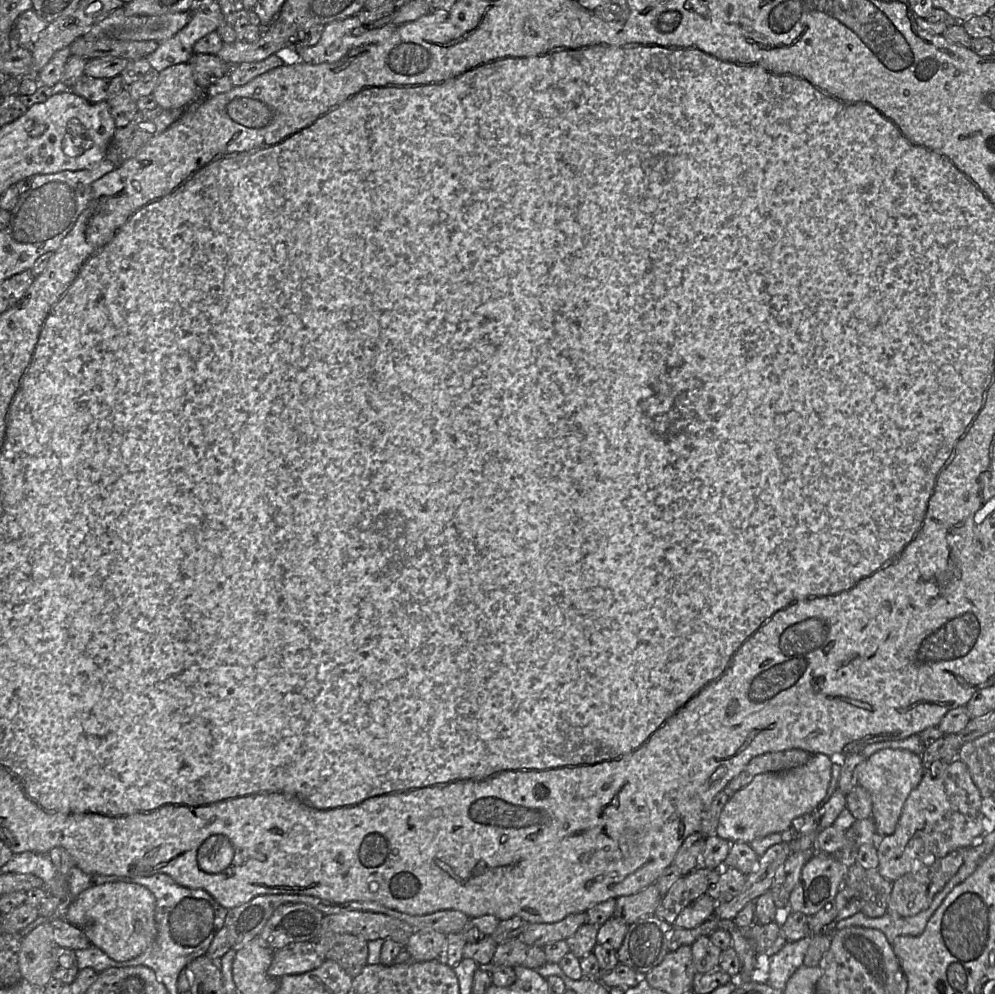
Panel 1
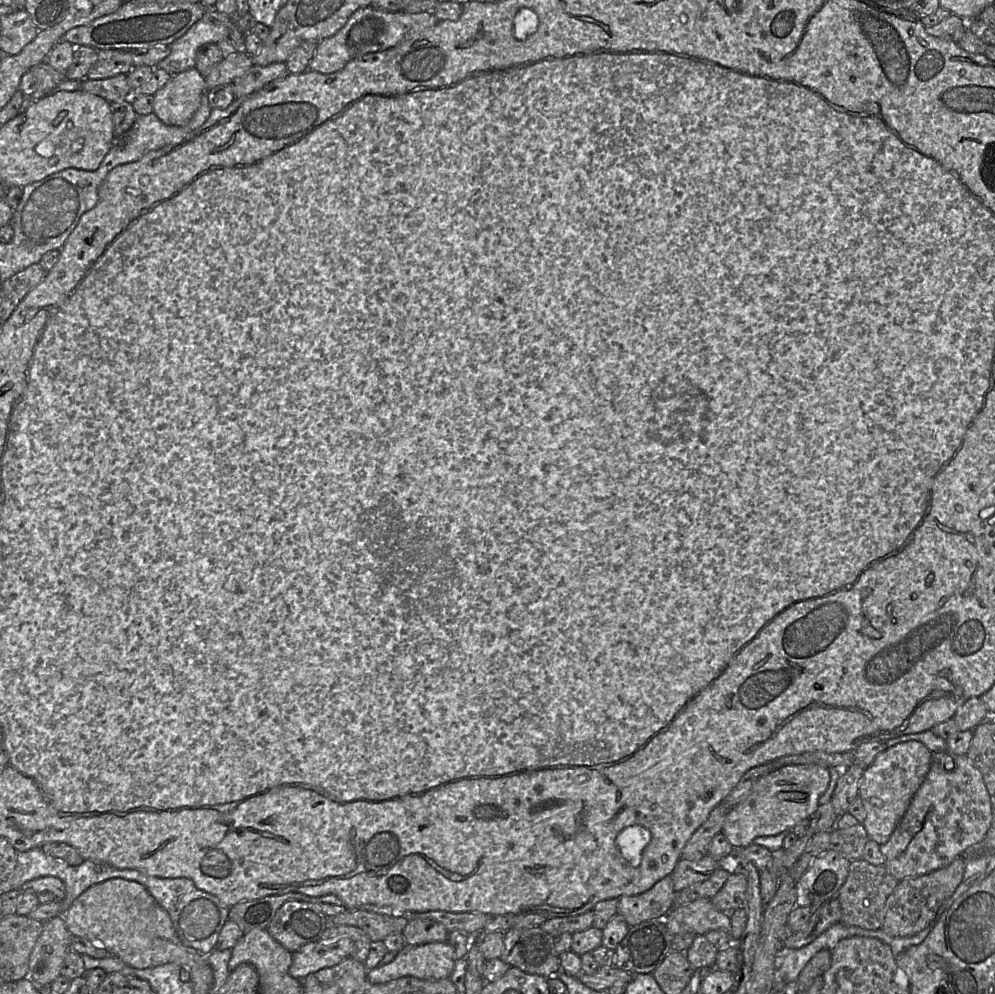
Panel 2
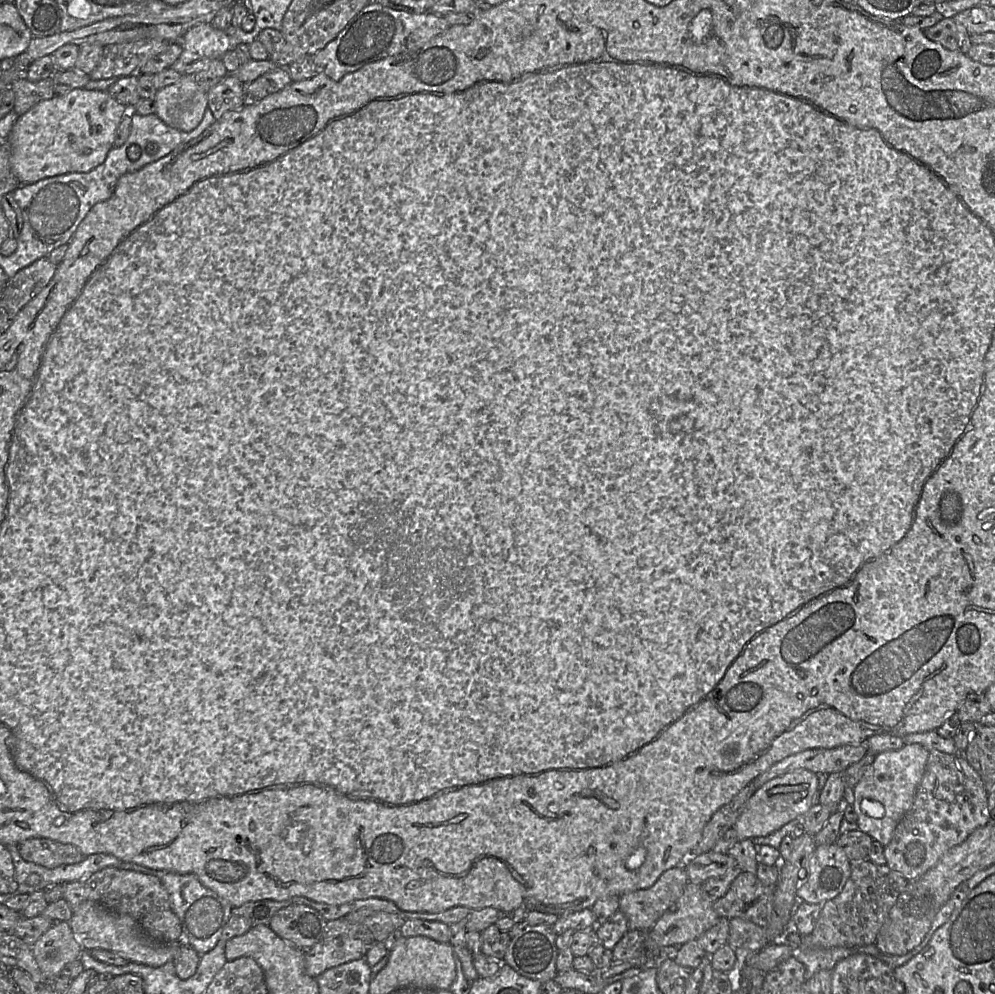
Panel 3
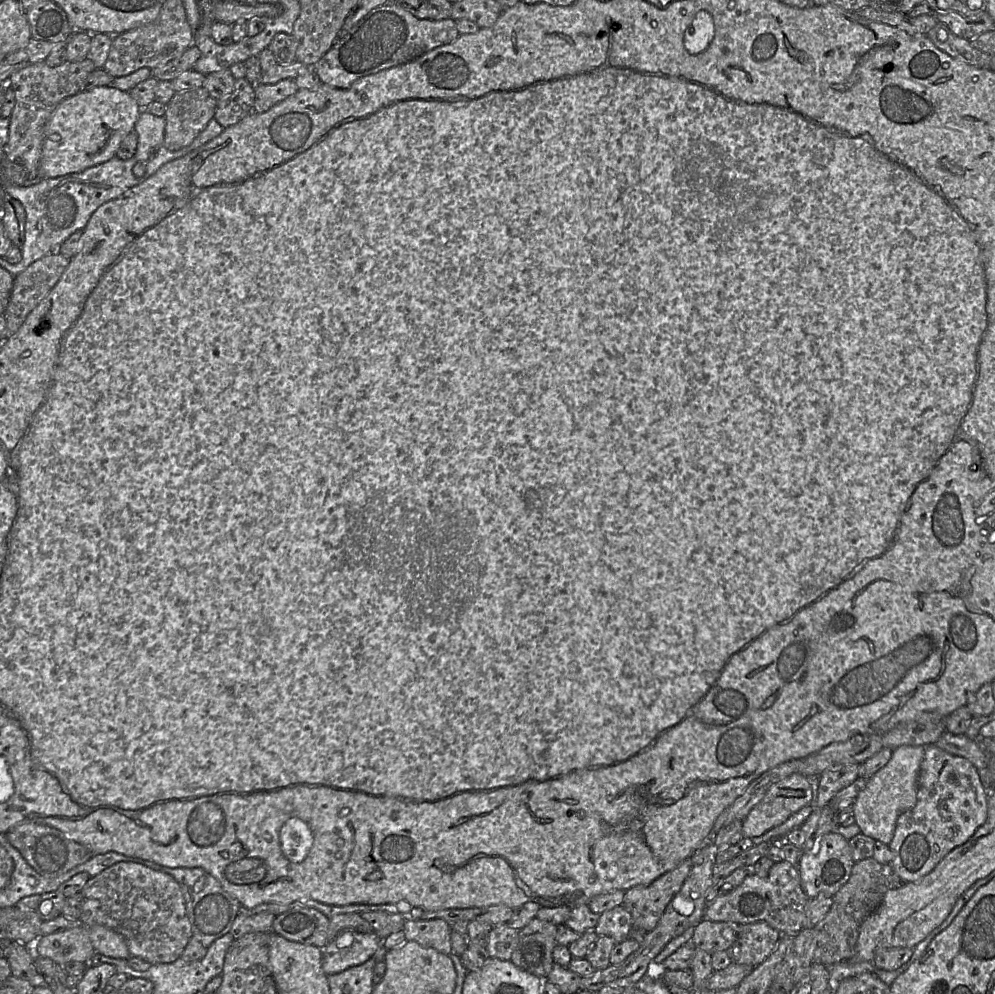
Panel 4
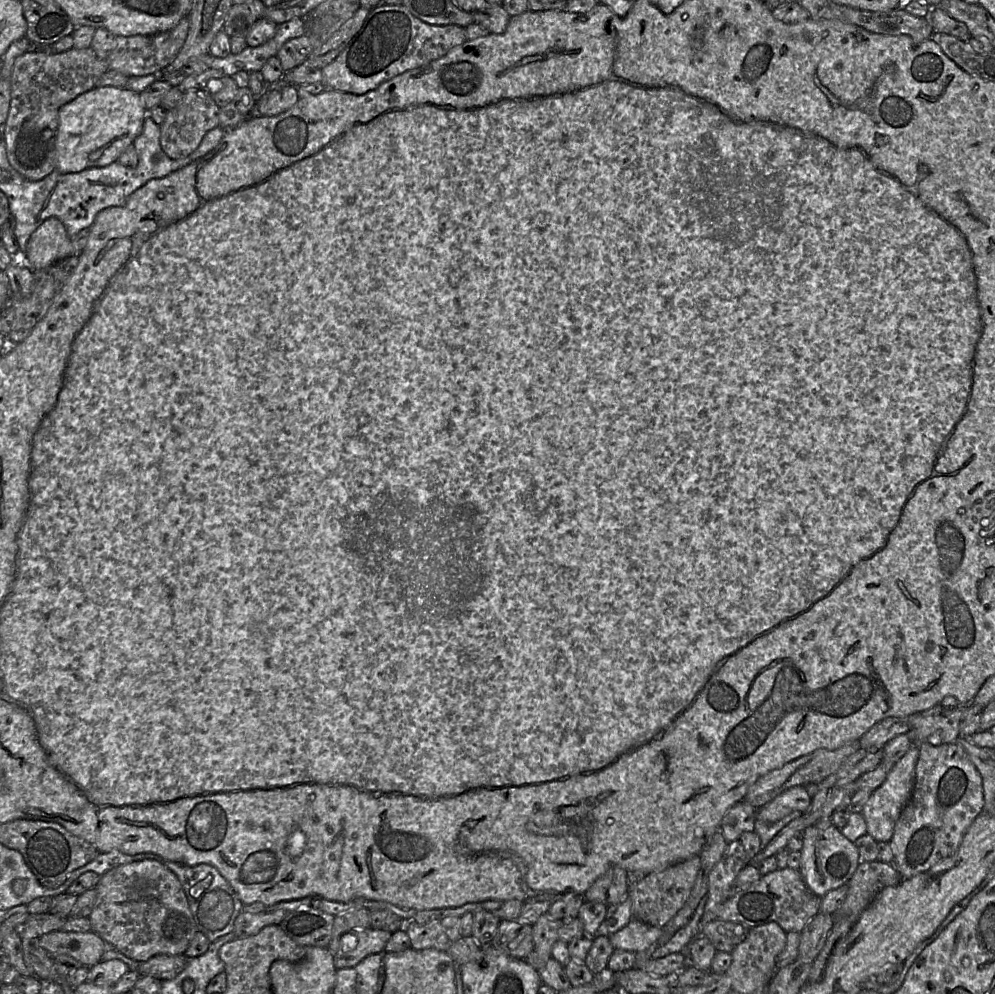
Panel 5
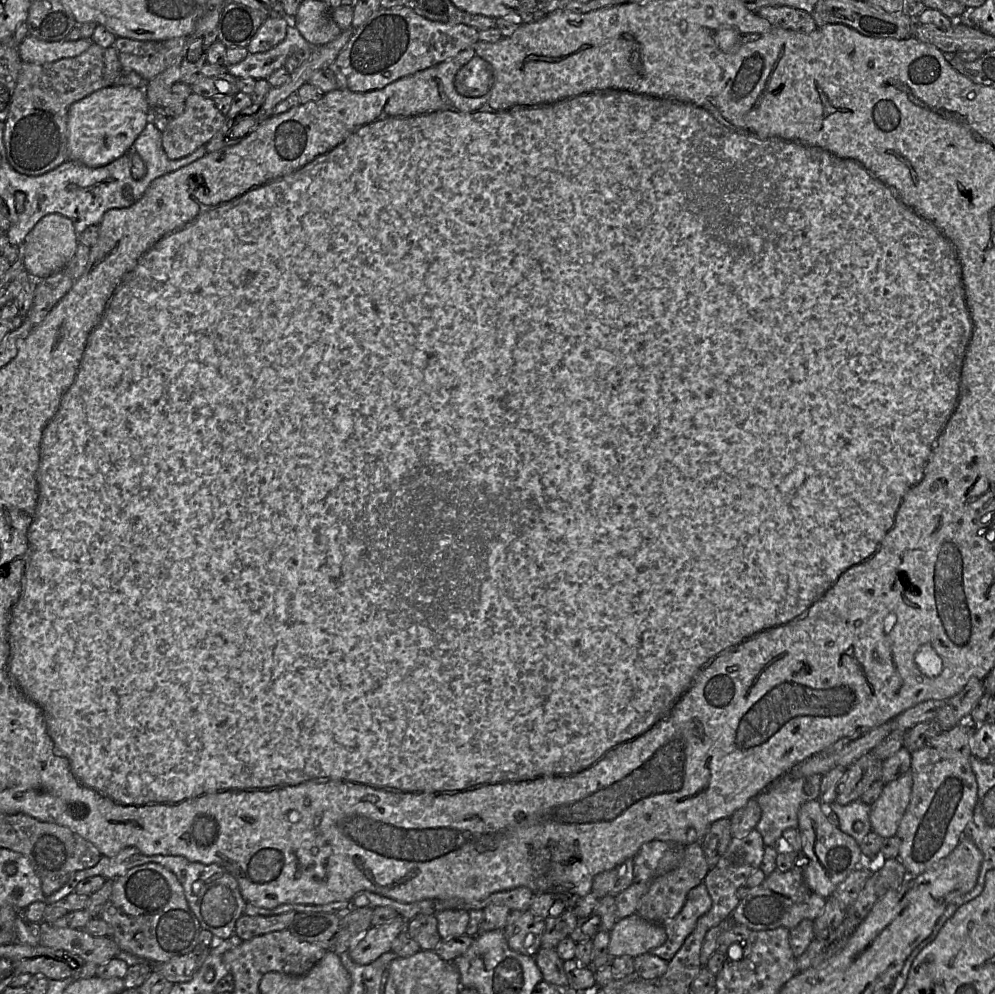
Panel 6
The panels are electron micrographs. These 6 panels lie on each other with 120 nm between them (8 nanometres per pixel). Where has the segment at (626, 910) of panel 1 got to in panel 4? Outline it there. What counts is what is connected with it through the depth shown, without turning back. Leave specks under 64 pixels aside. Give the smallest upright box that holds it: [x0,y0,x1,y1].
[622,859,693,932]

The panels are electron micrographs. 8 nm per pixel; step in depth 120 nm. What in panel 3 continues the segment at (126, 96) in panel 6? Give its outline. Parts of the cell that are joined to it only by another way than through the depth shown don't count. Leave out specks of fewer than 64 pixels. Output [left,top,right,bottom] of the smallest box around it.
[7,88,130,185]

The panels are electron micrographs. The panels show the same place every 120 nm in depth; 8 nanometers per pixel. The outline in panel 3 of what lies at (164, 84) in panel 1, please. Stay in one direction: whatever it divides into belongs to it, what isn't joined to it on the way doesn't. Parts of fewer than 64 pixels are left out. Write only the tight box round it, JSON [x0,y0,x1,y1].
[154,75,208,132]

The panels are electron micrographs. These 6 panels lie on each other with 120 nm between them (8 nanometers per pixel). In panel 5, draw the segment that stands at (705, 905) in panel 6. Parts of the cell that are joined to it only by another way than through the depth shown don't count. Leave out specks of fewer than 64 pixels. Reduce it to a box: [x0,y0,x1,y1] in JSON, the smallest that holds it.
[650,898,706,960]

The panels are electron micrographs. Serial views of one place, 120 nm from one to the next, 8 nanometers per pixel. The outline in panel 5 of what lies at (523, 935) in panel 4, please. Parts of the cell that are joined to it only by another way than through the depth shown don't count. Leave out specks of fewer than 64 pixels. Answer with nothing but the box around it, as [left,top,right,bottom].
[525,913,562,970]

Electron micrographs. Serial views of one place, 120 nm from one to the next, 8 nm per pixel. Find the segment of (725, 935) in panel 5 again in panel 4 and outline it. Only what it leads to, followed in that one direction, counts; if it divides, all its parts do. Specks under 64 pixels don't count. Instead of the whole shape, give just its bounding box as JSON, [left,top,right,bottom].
[691,919,739,954]

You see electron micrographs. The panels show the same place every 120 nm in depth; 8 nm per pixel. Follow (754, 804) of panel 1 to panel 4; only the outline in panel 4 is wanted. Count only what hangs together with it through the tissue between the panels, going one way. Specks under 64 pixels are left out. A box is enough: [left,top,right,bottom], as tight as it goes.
[743,774,812,838]

